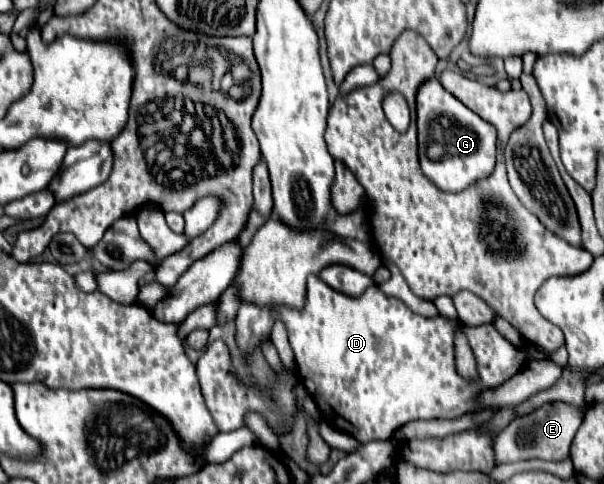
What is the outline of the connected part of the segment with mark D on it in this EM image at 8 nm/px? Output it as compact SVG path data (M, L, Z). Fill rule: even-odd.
M309 276L303 310L277 306L277 316L287 328L289 344L295 354L297 374L303 378L305 390L315 400L321 418L335 422L335 426L339 426L337 430L347 432L361 444L371 440L389 440L397 428L413 420L455 420L463 414L481 412L483 406L477 404L477 396L483 390L493 390L505 384L527 364L525 354L511 346L493 324L469 328L459 320L447 320L443 316L417 316L399 298L383 294L375 284L369 286L361 296L353 298L329 288L319 276ZM455 330L465 330L469 346L475 350L479 374L477 380L459 376L455 368Z

